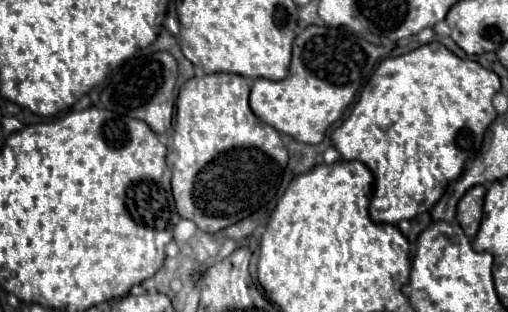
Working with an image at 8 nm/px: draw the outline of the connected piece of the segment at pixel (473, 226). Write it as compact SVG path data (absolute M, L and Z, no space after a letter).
M476 185L472 187L458 203L458 213L456 213L456 221L458 225L466 231L468 239L474 239L480 227L480 219L482 219L482 205L484 205L484 193L486 187L484 185Z

